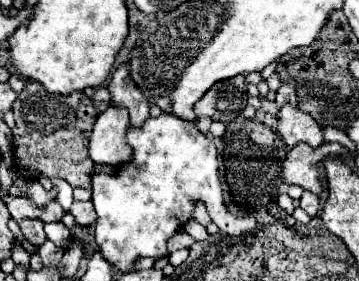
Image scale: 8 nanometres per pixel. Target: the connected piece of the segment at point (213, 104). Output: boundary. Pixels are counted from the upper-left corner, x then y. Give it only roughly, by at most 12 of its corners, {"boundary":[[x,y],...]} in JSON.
{"boundary":[[244,77],[216,83],[196,117],[230,123],[246,107]]}

